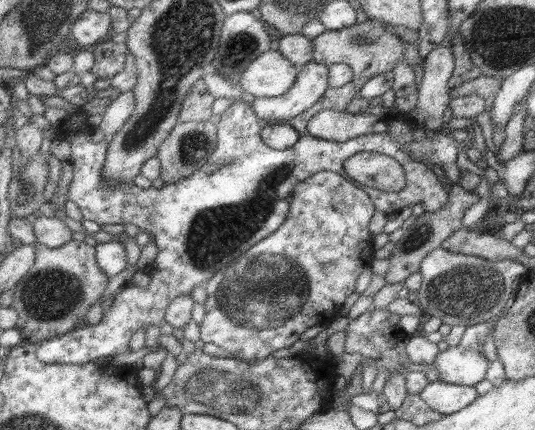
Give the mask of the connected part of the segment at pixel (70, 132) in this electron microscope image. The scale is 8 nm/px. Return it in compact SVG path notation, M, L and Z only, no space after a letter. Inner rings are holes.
M352 81L344 83L339 87L331 87L325 90L325 93L303 113L297 117L289 119L290 124L298 133L297 141L287 149L273 149L265 145L261 137L261 130L268 125L267 121L257 119L252 110L251 103L239 100L230 104L220 115L218 123L216 123L216 144L215 149L210 153L205 165L202 165L197 171L191 175L172 183L171 185L163 185L161 188L139 188L132 181L125 183L116 183L116 185L100 185L100 173L104 164L107 140L100 140L98 143L90 141L90 135L94 127L88 124L86 118L75 122L68 116L57 128L57 131L64 134L64 139L70 144L70 156L66 160L69 175L69 199L77 205L77 209L81 212L83 219L89 219L99 226L120 224L134 225L138 230L144 230L150 234L151 240L157 247L157 255L151 261L151 267L155 271L147 271L149 285L137 287L132 283L128 283L121 293L115 295L111 305L107 311L102 313L102 318L97 324L81 324L71 331L62 333L61 335L41 340L37 343L35 357L38 361L51 364L72 364L80 365L88 362L94 362L100 357L107 358L119 354L127 354L128 342L131 335L137 329L146 330L150 325L161 326L164 323L164 313L169 303L179 296L191 296L193 288L204 286L209 282L213 274L219 274L223 267L231 264L233 260L239 258L253 243L257 243L259 239L267 237L273 231L279 228L279 225L285 221L287 217L289 199L293 187L307 179L311 174L321 170L332 171L346 177L342 168L342 163L355 152L372 151L382 153L392 157L397 163L401 164L406 179L405 187L399 192L381 191L375 188L364 189L364 192L372 200L375 210L383 211L386 215L392 215L399 212L403 207L412 207L415 203L422 203L428 211L437 211L446 201L445 191L441 182L436 175L431 172L427 165L419 161L415 161L404 149L404 143L413 139L411 132L410 119L406 114L399 114L392 117L389 122L390 132L387 133L369 133L363 134L347 141L335 142L325 141L318 137L313 137L308 132L308 121L321 109L334 109L337 111L346 111L350 109L350 101L359 96L358 90Z

